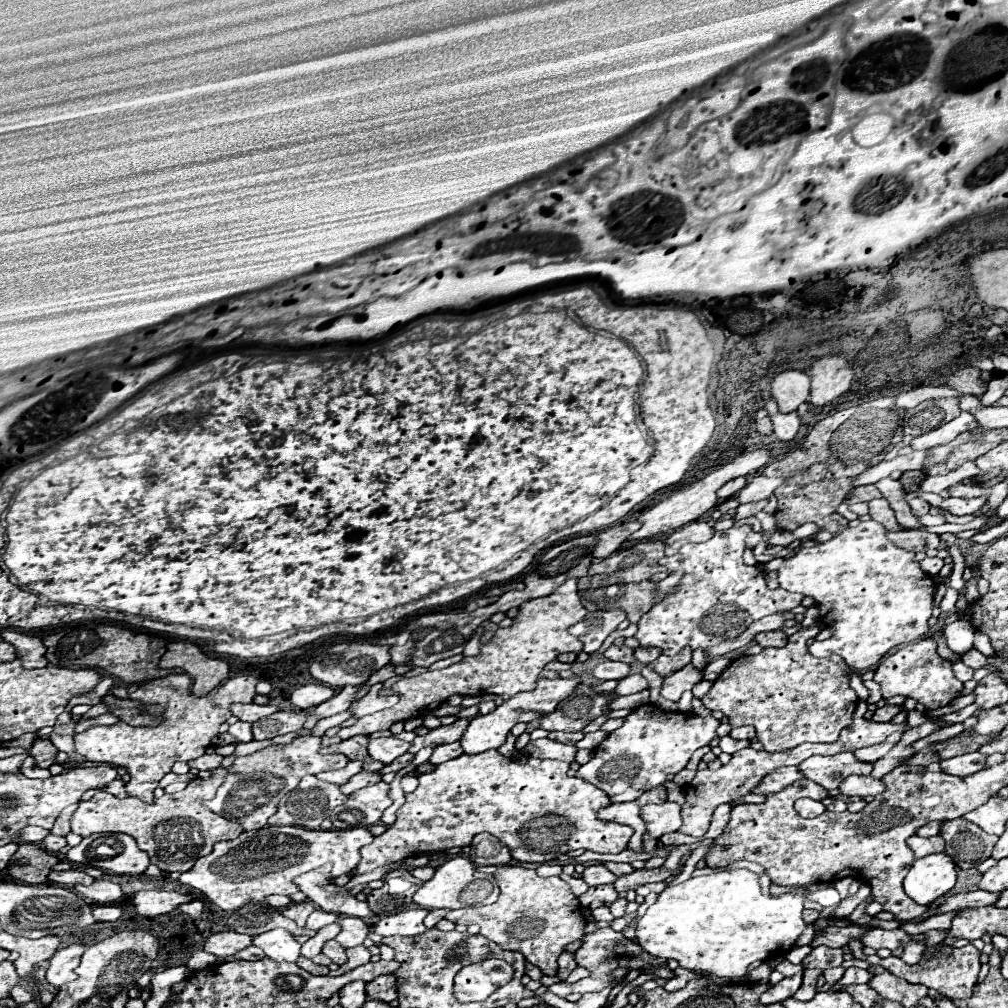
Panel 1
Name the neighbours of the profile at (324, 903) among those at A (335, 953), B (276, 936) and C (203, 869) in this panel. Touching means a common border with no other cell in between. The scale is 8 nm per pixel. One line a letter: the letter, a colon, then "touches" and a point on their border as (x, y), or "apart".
A: apart
B: apart
C: touches (311, 870)

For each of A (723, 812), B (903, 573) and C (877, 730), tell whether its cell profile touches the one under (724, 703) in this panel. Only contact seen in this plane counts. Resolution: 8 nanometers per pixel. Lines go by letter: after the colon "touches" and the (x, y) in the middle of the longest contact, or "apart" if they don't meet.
A: apart
B: touches (829, 656)
C: touches (851, 722)

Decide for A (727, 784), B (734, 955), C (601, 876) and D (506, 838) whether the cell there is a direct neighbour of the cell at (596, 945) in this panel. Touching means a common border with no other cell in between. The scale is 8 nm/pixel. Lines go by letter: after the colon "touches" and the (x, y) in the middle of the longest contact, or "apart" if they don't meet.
A: apart
B: touches (649, 952)
C: apart
D: apart

